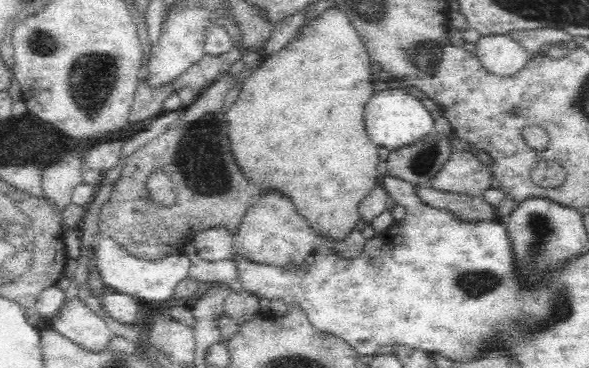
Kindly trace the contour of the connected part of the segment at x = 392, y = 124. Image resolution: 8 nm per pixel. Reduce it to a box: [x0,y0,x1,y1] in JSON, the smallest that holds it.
[363,88,435,152]

